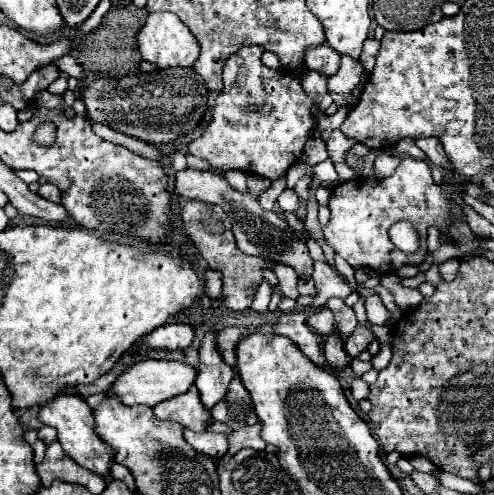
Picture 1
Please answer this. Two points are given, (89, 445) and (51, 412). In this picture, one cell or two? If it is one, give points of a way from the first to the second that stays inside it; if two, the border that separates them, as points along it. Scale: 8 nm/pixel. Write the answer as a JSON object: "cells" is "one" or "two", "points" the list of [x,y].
{"cells":"one","points":[[65,433]]}

